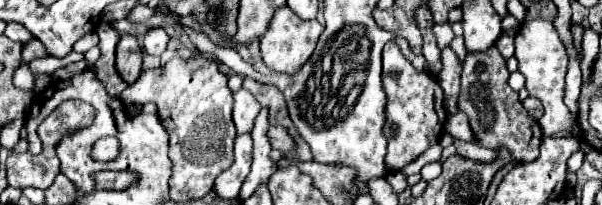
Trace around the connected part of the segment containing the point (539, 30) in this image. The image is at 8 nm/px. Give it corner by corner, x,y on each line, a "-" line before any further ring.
523,23
515,35
515,57
519,61
519,71
527,79
527,91
531,97
537,97
543,107
545,115
538,120
544,136
555,133
572,131
572,117
563,103
565,93
565,73
567,73
567,53
565,47
553,27
553,23

